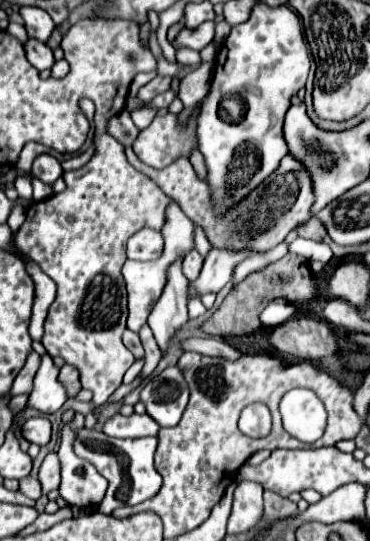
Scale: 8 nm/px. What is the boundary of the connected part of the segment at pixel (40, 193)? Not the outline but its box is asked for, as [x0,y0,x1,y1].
[29,172,53,202]

